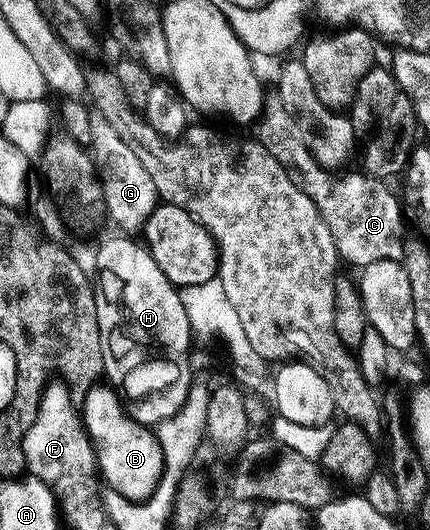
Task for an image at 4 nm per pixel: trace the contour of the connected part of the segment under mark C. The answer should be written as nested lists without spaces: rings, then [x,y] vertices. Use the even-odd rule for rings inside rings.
[[[274,109],[267,112],[268,123],[259,122],[256,132],[259,142],[267,145],[286,142],[286,149],[293,165],[298,169],[297,174],[301,179],[303,188],[307,191],[318,206],[323,221],[328,225],[332,233],[333,241],[336,243],[339,256],[356,267],[363,267],[380,260],[400,261],[404,255],[405,242],[400,239],[402,225],[404,227],[403,208],[399,196],[387,186],[385,180],[371,177],[365,172],[344,174],[337,185],[332,186],[331,172],[319,168],[312,154],[299,139],[286,131],[284,119],[285,113]],[[262,123],[262,124],[261,124]],[[330,190],[332,196],[324,192]]]

